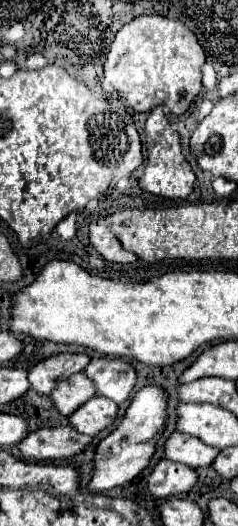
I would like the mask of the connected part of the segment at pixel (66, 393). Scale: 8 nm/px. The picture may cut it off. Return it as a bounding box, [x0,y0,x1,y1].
[49,373,95,415]

